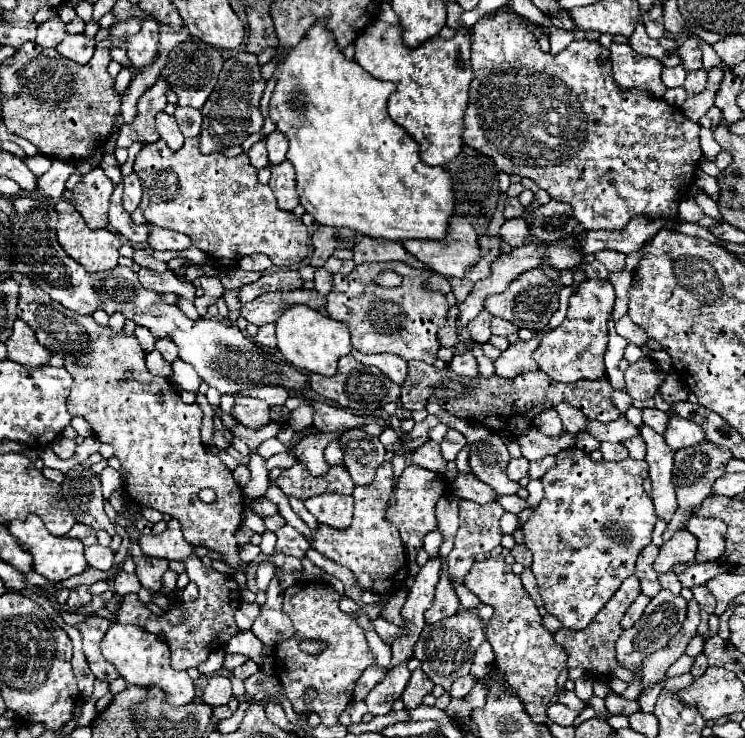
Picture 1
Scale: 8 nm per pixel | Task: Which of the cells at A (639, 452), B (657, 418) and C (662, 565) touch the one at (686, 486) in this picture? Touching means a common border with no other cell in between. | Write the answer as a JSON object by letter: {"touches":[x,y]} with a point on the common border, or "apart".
{"A":"apart","B":"apart","C":{"touches":[673,534]}}

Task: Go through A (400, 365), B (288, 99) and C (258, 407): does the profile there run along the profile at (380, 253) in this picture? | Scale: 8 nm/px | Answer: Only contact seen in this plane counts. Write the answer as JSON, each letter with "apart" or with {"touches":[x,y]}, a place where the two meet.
{"A":"apart","B":{"touches":[382,240]},"C":"apart"}

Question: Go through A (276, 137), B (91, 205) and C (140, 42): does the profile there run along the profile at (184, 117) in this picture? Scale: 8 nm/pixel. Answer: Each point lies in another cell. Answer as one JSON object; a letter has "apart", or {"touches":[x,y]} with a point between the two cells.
{"A":"apart","B":"apart","C":"apart"}

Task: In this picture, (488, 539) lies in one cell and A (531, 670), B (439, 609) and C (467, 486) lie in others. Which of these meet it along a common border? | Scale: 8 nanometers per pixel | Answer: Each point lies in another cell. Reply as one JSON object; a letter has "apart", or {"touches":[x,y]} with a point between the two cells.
{"A":{"touches":[467,573]},"B":{"touches":[449,578]},"C":{"touches":[477,502]}}

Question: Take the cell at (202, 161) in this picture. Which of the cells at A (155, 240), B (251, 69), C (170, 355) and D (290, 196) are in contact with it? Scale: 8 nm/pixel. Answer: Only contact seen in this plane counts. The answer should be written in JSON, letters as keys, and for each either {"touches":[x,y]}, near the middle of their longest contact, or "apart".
{"A":{"touches":[175,231]},"B":{"touches":[205,152]},"C":"apart","D":{"touches":[276,200]}}

